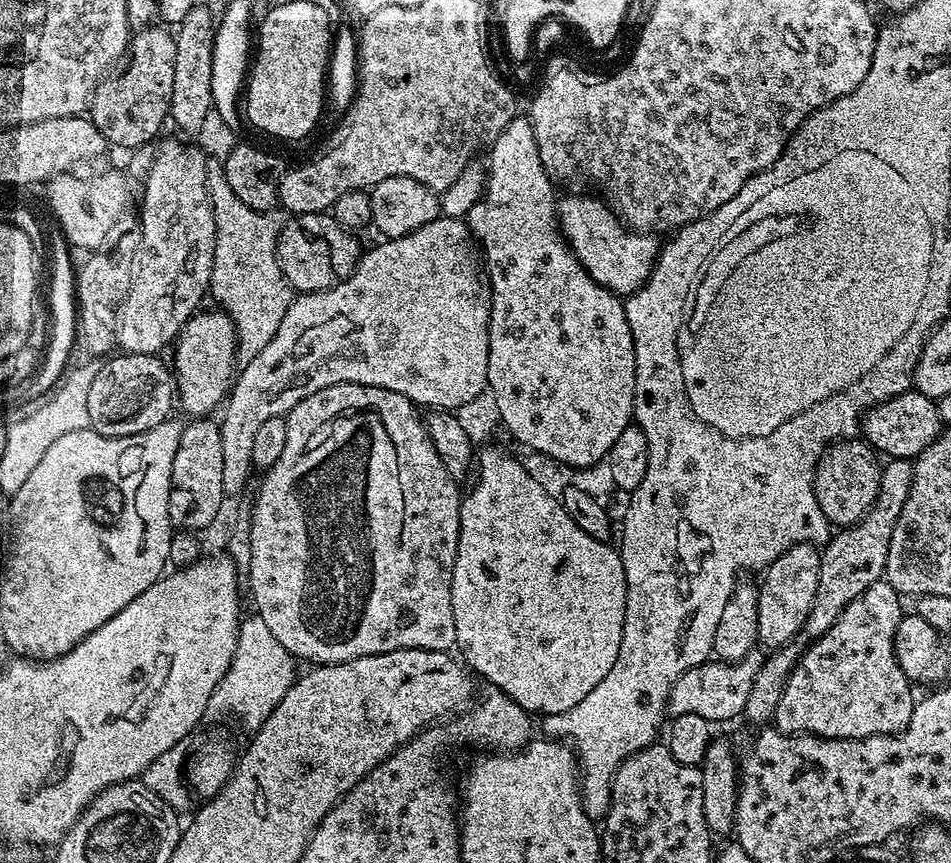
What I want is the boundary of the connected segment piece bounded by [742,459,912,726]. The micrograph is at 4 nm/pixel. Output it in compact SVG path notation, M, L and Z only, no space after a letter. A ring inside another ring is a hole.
M889 459L881 467L880 485L876 500L868 513L857 524L841 527L840 532L831 537L823 545L820 553L820 569L818 570L818 590L814 594L814 606L810 606L810 614L802 626L800 635L791 644L783 648L769 651L758 670L758 678L754 678L754 686L750 686L750 698L746 698L746 706L742 713L756 726L764 726L775 717L778 702L782 702L782 694L786 690L786 682L796 669L796 664L803 656L805 648L813 640L817 640L850 606L854 598L861 596L870 586L874 586L884 575L890 538L894 534L894 526L902 514L902 506L906 506L906 498L910 494L912 481L911 459ZM888 463L888 464L887 464ZM768 720L768 721L767 721Z

